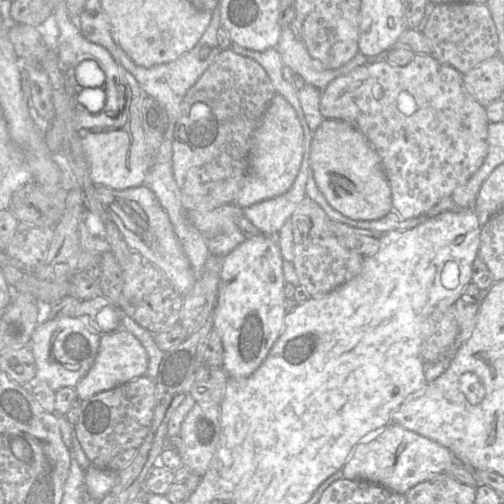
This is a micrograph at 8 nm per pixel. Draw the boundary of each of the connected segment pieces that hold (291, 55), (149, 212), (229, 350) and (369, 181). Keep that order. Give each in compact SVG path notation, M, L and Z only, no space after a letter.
M283 27L275 47L281 56L283 65L298 73L310 85L324 90L327 85L341 75L346 75L354 68L365 64L368 57L358 52L350 61L337 69L326 69L320 61L312 58L303 40L297 40L290 27Z
M96 185L96 192L109 218L116 224L131 251L139 252L153 263L183 297L193 288L198 274L193 271L184 253L169 216L153 191L146 185L115 190Z
M259 234L249 239L245 239L244 242L240 243L235 249L232 250L227 256L223 258L223 265L220 272L220 282L218 288L218 299L216 306L212 312L213 329L220 335L223 344L223 369L229 377L240 379L251 376L265 361L272 346L279 338L283 327L285 308L284 301L286 299L284 295L284 284L286 283L283 275L283 257L276 239L273 236L267 236Z
M323 119L312 135L309 166L327 202L342 215L353 220L378 220L393 210L391 186L380 156L354 125Z

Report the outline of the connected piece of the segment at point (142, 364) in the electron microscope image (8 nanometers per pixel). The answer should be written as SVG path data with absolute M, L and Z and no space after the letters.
M130 332L100 335L95 360L88 372L74 387L77 399L85 400L95 394L110 390L120 384L143 376L147 372L148 356L140 341Z

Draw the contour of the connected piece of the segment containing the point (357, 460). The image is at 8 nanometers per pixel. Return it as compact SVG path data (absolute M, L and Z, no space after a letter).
M393 422L367 435L373 437L359 441L342 467L346 479L366 480L405 495L416 484L445 472L457 461L446 447Z

